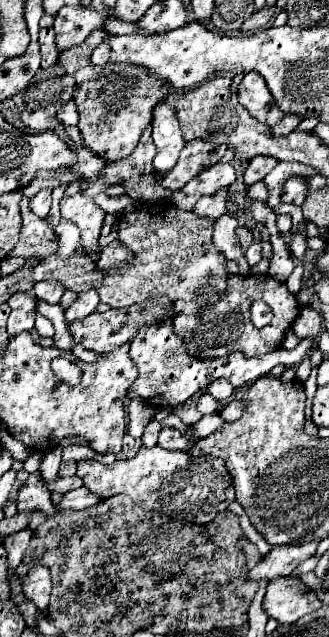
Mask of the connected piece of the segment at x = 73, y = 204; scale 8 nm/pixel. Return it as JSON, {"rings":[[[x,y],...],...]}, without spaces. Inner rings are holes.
{"rings":[[[72,182],[66,188],[60,204],[62,204],[62,218],[76,222],[76,226],[80,228],[86,252],[98,250],[100,228],[102,228],[106,212],[92,198],[82,194],[80,182]]]}

